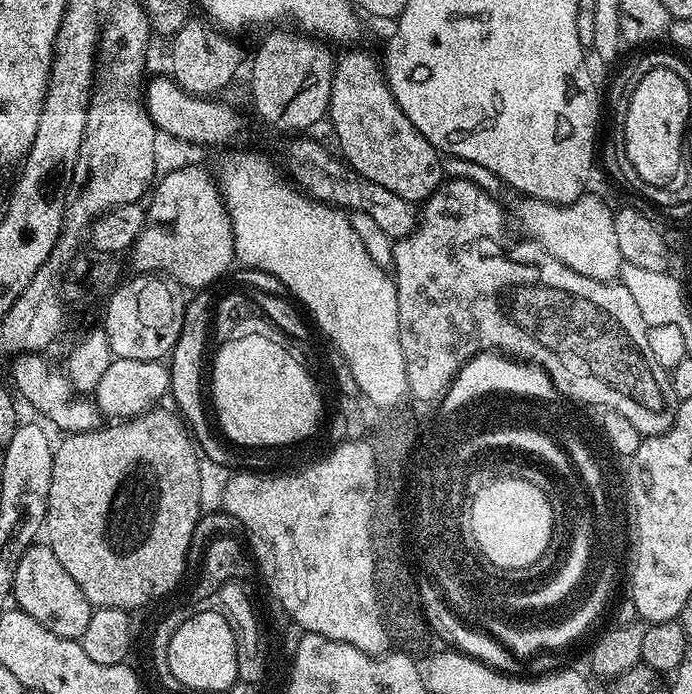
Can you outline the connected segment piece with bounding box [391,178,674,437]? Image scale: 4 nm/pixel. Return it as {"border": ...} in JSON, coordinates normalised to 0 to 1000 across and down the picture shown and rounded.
{"border":[[[643,258],[630,278],[611,290],[604,317],[601,329],[590,340],[574,344],[568,350],[565,382],[569,388],[575,424],[575,481],[581,493],[581,510],[587,516],[587,539],[595,536],[595,542],[607,542],[607,548],[642,548],[647,559],[653,555],[647,542],[655,546],[665,537],[659,524],[668,529],[665,519],[675,522],[671,513],[681,517],[676,507],[684,507],[689,513],[692,507],[721,504],[724,509],[776,524],[786,532],[803,553],[803,562],[812,572],[819,572],[827,579],[840,576],[844,582],[868,582],[868,589],[899,597],[899,602],[910,602],[912,611],[925,621],[926,630],[949,628],[971,612],[974,572],[968,563],[967,537],[948,520],[948,513],[942,509],[942,496],[936,491],[939,483],[936,465],[928,458],[928,447],[922,447],[916,428],[910,424],[910,418],[905,418],[902,408],[874,406],[850,401],[847,395],[835,395],[767,343],[738,346],[734,341],[734,311],[728,307],[727,297],[702,272],[692,271],[682,259]]]}

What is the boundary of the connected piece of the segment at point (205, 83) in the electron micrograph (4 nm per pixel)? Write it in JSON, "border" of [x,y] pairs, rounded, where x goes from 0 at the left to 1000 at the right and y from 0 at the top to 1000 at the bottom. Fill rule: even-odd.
{"border":[[[273,24],[263,43],[250,53],[251,62],[251,95],[247,101],[251,117],[266,133],[272,133],[286,141],[298,141],[314,137],[315,131],[327,125],[342,107],[347,95],[357,88],[351,69],[341,61],[309,61],[311,39],[293,24]]]}

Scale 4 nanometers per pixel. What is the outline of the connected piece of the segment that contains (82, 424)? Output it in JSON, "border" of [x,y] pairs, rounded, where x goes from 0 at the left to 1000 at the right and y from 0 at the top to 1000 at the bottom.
{"border":[[[29,510],[16,520],[14,537],[17,536],[17,548],[23,552],[22,563],[40,582],[46,582],[46,588],[52,594],[59,594],[72,610],[81,617],[88,617],[88,624],[108,625],[113,622],[136,622],[146,615],[147,601],[145,589],[139,586],[137,575],[129,573],[126,569],[113,568],[98,548],[97,535],[79,530],[72,520],[68,519],[68,512],[64,510]]]}

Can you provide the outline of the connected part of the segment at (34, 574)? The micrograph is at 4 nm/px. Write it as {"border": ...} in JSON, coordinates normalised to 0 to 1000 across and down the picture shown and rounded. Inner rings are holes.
{"border":[[[64,781],[43,785],[32,798],[20,821],[16,863],[27,880],[61,896],[66,908],[111,925],[118,919],[118,914],[124,914],[124,902],[130,898],[136,880],[136,872],[124,862],[124,856],[118,856],[113,839],[107,839],[95,816],[84,810],[84,798],[78,798],[78,793]]]}

